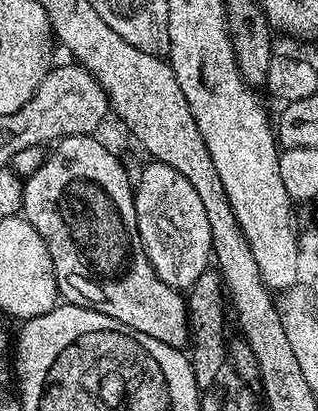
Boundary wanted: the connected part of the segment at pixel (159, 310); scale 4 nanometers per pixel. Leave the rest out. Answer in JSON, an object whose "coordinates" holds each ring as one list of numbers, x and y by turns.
{"coordinates":[[78,134,60,138,54,143,55,151,52,154,50,151,44,157,41,168,37,168,37,172,23,183,22,217,37,228,37,236,41,236,41,240,45,240,45,248,49,248,64,303,113,316,113,320,121,320,121,324,129,324,129,328,137,328,137,332,145,332,145,336,153,336,153,340,161,340,161,344,186,347,189,342,186,297,162,282,147,259,137,228,133,178,127,175,118,156,97,139,90,134]]}

